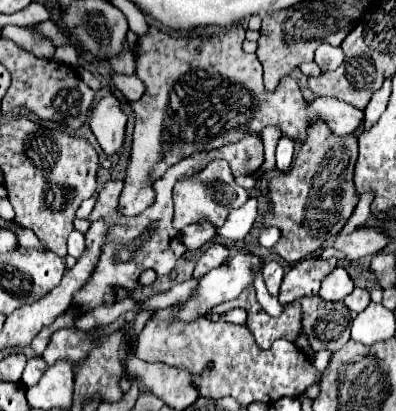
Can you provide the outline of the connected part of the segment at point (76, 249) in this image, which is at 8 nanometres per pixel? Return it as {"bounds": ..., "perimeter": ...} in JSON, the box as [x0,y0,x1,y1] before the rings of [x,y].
{"bounds":[68,230,84,258],"perimeter":[[[72,230],[68,236],[68,254],[74,258],[80,258],[84,254],[84,234],[78,230]]]}

